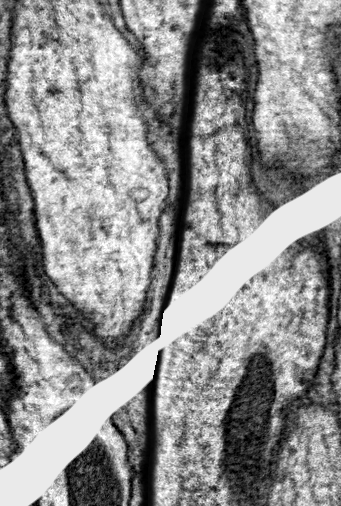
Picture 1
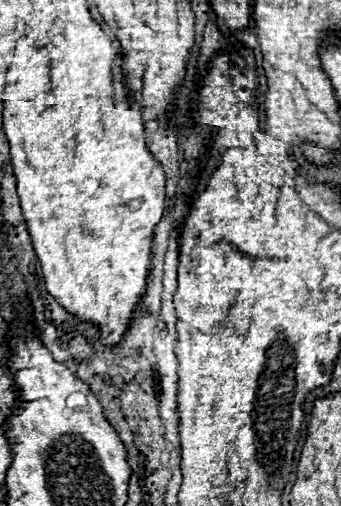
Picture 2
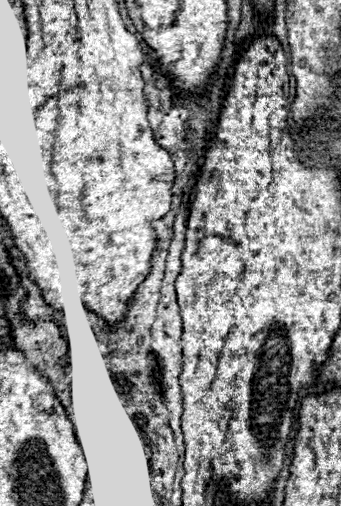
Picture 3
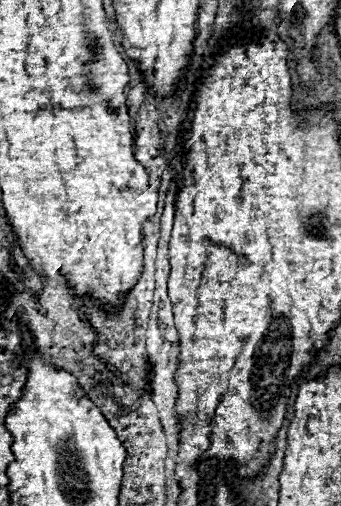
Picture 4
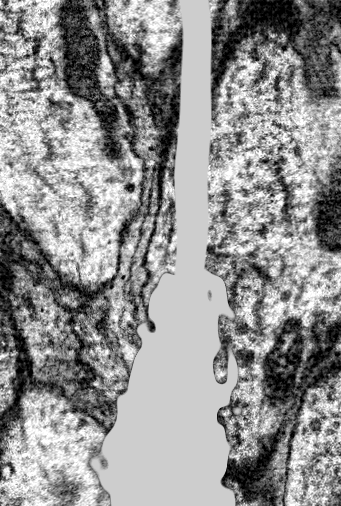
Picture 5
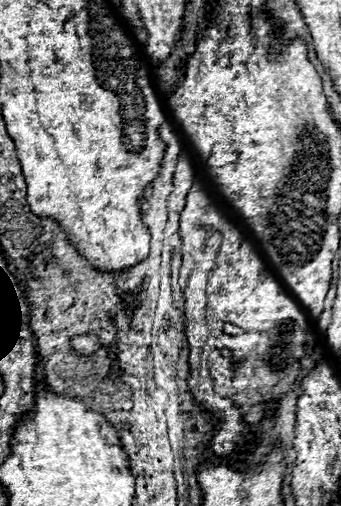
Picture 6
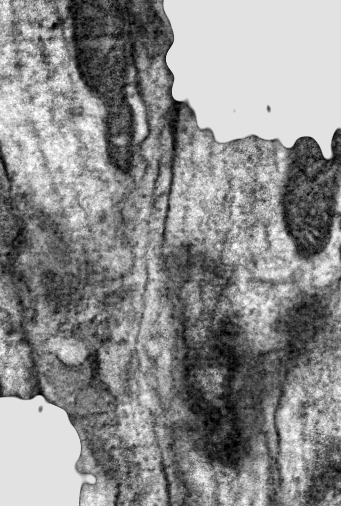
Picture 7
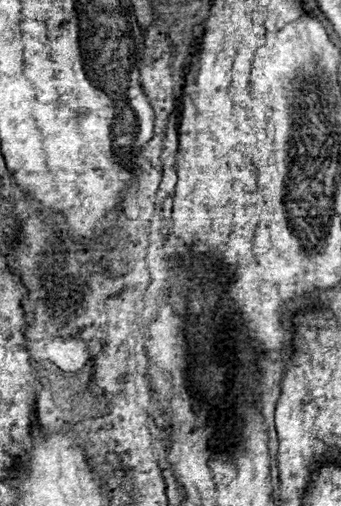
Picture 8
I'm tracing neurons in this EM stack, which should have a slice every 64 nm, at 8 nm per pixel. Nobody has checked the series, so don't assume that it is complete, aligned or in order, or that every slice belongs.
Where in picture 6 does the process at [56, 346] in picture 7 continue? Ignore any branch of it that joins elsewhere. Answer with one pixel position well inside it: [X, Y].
[88, 345]

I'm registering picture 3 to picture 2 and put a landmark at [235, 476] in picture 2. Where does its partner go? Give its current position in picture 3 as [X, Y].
[229, 474]

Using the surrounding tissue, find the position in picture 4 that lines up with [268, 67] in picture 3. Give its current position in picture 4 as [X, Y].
[262, 64]

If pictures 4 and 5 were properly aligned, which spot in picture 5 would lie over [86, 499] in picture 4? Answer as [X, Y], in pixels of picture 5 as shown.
[82, 505]

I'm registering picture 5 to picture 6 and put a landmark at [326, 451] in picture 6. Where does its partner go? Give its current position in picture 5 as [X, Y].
[314, 474]

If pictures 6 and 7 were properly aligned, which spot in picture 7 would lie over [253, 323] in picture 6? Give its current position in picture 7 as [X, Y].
[250, 322]

